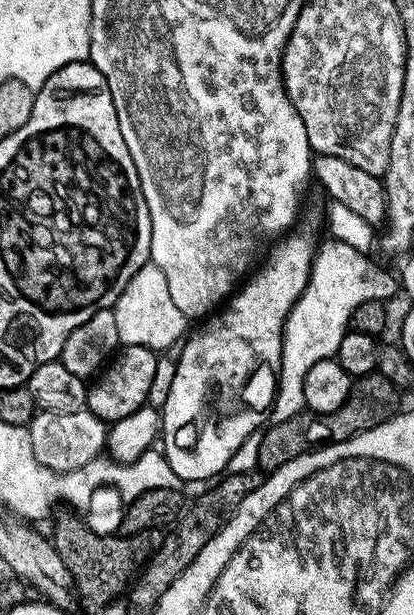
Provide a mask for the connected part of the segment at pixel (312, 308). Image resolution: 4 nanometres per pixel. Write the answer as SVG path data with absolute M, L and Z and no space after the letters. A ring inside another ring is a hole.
M326 240L319 242L315 258L311 261L311 275L307 281L305 292L297 299L295 306L289 312L287 322L283 326L283 347L281 348L281 360L277 367L277 385L275 387L275 403L271 406L269 415L272 423L289 420L293 416L304 413L305 410L305 376L309 376L309 368L326 358L334 358L337 348L343 337L347 335L351 325L351 317L357 308L357 304L365 304L369 300L378 298L388 300L397 294L397 278L378 270L367 259L368 255L357 248L349 248L349 244Z

